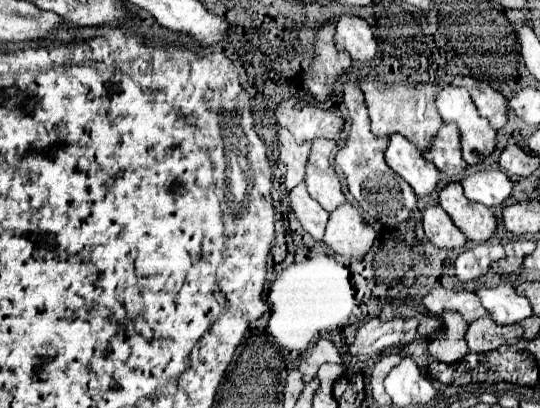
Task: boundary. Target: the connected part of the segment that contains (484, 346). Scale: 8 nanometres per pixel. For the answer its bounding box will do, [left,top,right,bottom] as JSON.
[466,316,514,354]

